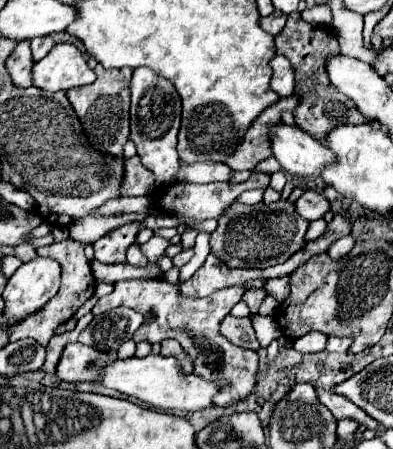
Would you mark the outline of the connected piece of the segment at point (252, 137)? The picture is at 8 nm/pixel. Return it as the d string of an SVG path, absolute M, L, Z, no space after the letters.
M296 96L280 98L276 104L268 106L264 110L264 114L260 114L250 124L242 142L236 144L234 152L224 160L224 164L230 166L232 170L254 170L258 162L270 158L272 150L270 150L270 142L268 142L268 124L280 122L280 112L294 110L296 106L298 106Z

